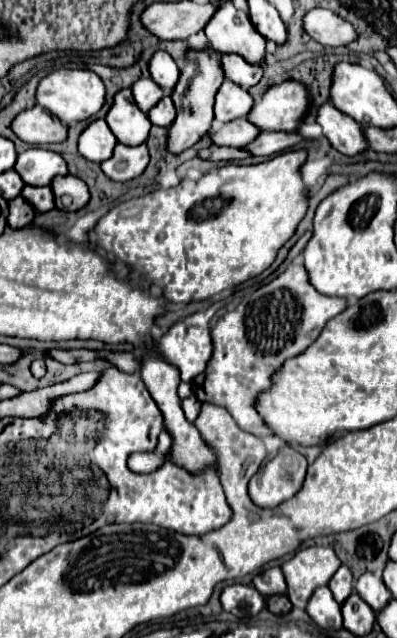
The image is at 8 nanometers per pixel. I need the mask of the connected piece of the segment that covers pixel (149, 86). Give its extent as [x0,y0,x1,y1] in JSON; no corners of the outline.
[133,79,163,115]

